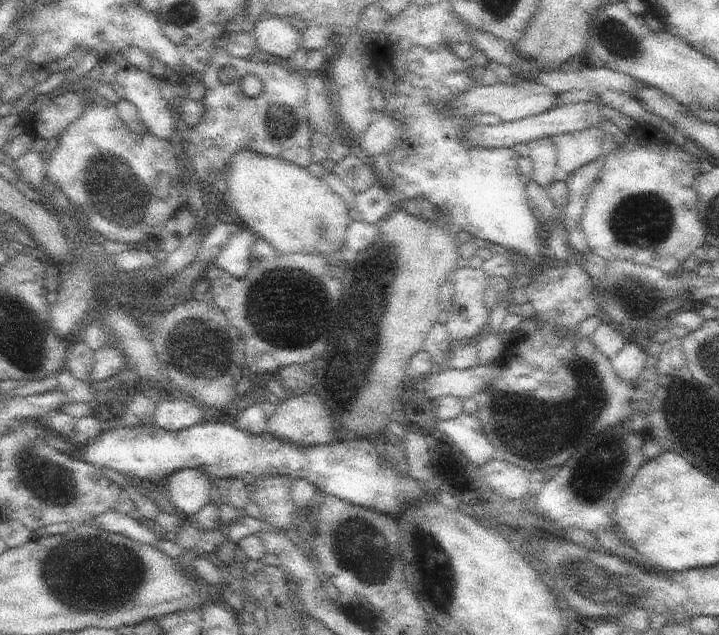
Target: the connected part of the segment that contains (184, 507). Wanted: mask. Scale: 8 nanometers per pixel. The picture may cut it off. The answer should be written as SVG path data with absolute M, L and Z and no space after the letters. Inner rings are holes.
M184 469L172 474L168 480L166 490L170 502L182 511L183 517L191 519L211 502L211 480L200 470Z

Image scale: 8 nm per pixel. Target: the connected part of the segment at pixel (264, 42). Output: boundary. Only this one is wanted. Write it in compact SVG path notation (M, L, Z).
M265 15L256 23L254 38L264 52L290 59L302 46L302 31L290 24L290 19Z

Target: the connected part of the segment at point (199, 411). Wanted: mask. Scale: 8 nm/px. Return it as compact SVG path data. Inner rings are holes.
M166 397L159 402L154 425L166 431L180 431L204 422L206 408L197 401L174 400Z

